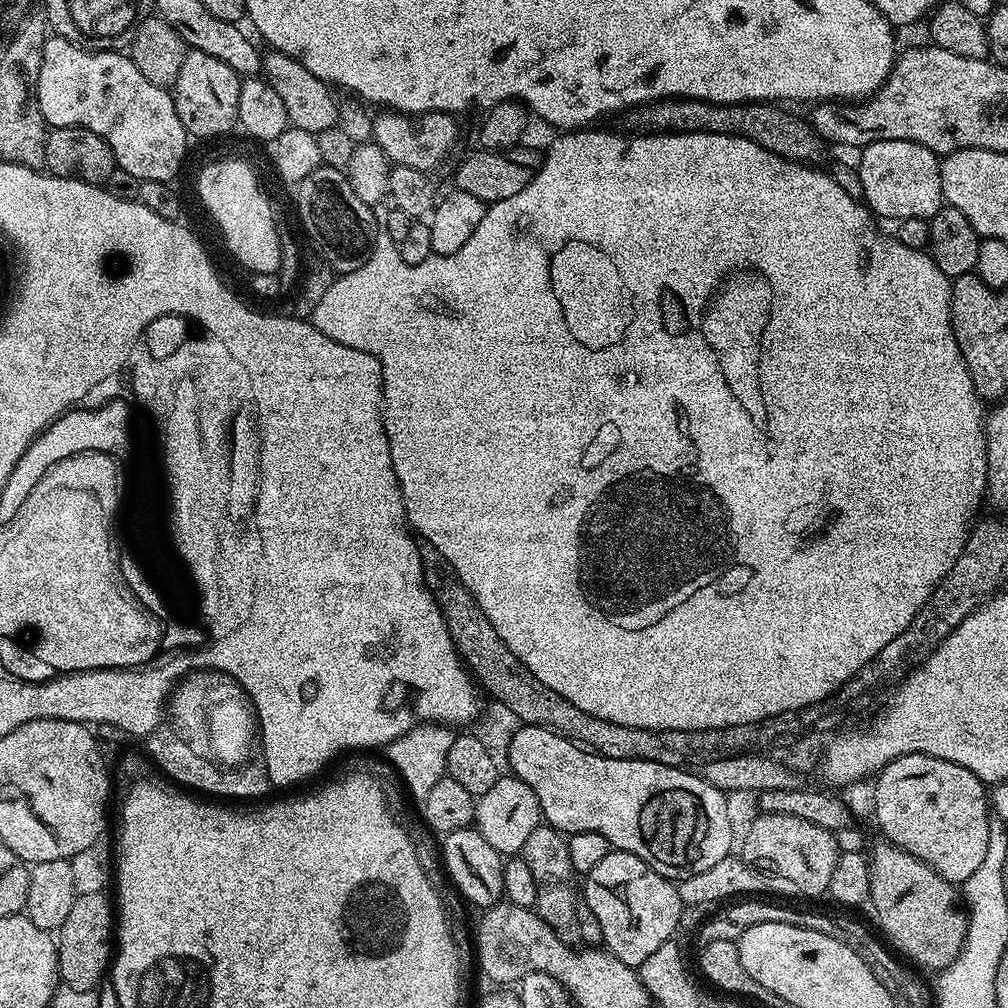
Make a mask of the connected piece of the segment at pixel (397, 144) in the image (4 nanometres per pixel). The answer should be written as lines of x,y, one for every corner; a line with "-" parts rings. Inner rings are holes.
386,110
379,114
373,119
373,141
393,165
430,172
447,156
458,136
457,119
451,113
425,112
412,117

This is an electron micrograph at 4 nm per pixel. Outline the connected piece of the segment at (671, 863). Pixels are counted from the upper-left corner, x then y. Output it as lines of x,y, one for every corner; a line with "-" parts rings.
526,724
517,730
514,734
513,741
510,742
509,750
509,769
511,775
518,777
522,782
526,782
526,786
530,786
530,790
534,790
534,794
540,803
540,815
553,828
565,834
574,832
593,832
594,834
602,834
602,838
606,838
606,842
617,852
629,852
638,858
642,858
642,862
646,862
646,866
650,866
658,874
662,874
667,880
679,882
688,876
694,874
702,874
702,870
710,870
710,866
714,866
714,862
722,862
722,858
726,858
732,851
732,820
728,817
728,804
725,793
718,791
714,786
710,786
710,782
704,780
703,775
694,773
692,770
685,770
683,767
675,768
674,766
666,766
658,762
642,762
641,760
627,760
626,758
606,758
597,752
590,752
586,748
580,747
579,744
572,740
567,740
564,736
559,736
557,732
551,732
548,728
539,728
533,724

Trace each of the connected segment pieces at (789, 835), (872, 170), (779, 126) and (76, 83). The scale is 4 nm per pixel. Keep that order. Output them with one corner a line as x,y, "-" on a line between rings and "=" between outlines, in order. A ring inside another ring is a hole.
760,812
757,817
744,836
742,858
753,868
781,876
804,896
823,897
841,853
835,835
822,826
814,826
814,822
806,822
806,818
794,818
790,814
=
876,140
859,149
858,156
864,191
863,203
877,217
885,216
889,222
902,218
931,221
934,213
945,203
940,160
935,152
926,150
926,146
905,140
=
656,100
652,104
639,104
635,110
629,111
629,129
640,134
667,134
669,132
709,132
710,134
726,134
727,136
741,136
774,154
778,154
783,160
790,160
805,166
815,165
816,160
824,156
826,142
815,130
807,119
795,116
787,112
787,107
777,106
772,102
757,102
754,104
711,104
705,100
=
55,34
49,35
46,46
42,50
42,70
38,70
35,100
41,108
41,114
44,115
44,121
48,126
52,128
85,128
94,134
98,134
98,138
102,138
110,146
110,150
116,159
116,167
126,170
126,174
134,174
134,178
138,178
140,181
163,180
172,182
176,180
180,155
184,153
184,149
190,146
189,134
182,126
182,118
178,118
171,91
167,88
154,86
154,82
150,82
150,78
146,78
146,74
142,74
142,70
138,70
138,66
134,66
131,55
124,53
123,56
120,50
85,50
79,44
70,42
66,38

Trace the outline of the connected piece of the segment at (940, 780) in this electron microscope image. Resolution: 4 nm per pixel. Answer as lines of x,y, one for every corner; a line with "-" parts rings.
906,754
902,758
898,758
886,765
875,777
874,783
876,783
876,824
880,827
881,834
884,835
881,837
887,843
906,850
906,854
914,854
914,858
926,862
926,866
930,866
939,876
946,878
950,883
957,886
963,885
964,880
970,878
970,874
974,874
974,870
978,870
978,866
982,863
982,858
986,858
990,796
986,791
986,785
970,770
966,770
966,766
954,766
954,762
946,762
946,758
930,758
926,754

